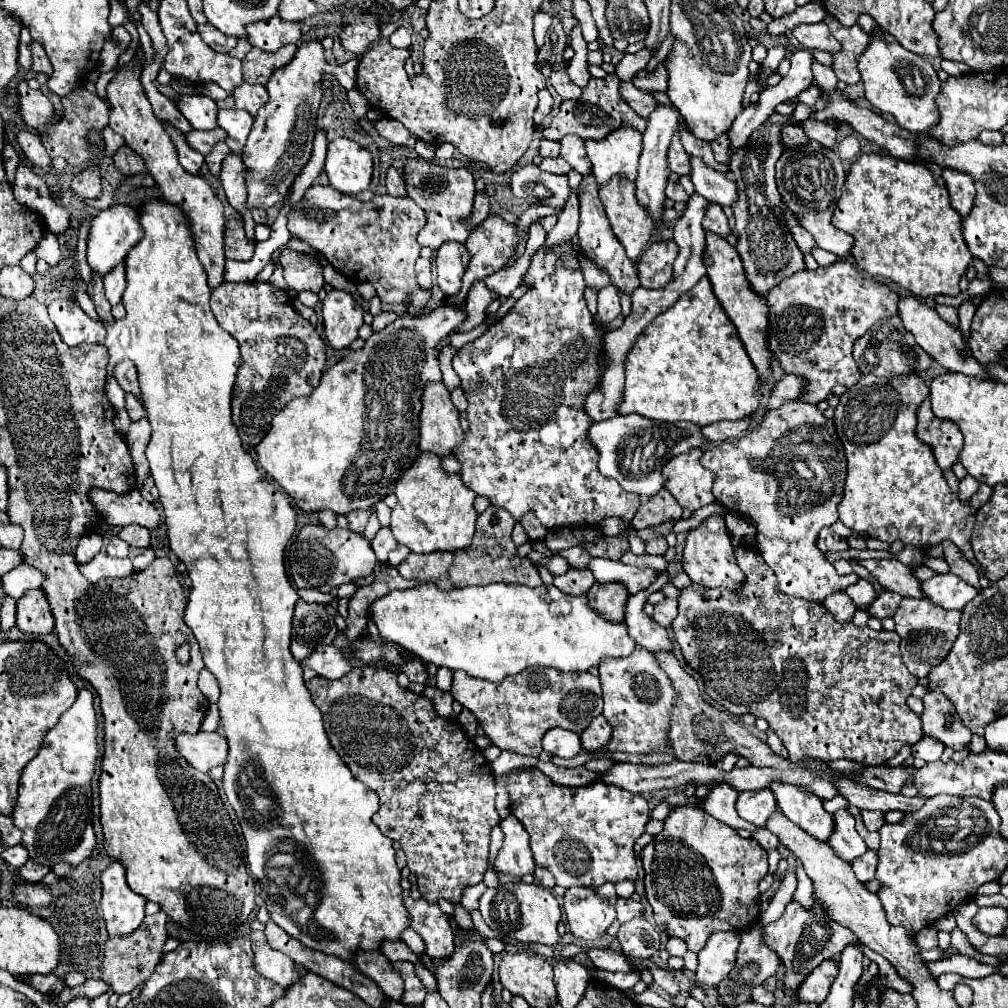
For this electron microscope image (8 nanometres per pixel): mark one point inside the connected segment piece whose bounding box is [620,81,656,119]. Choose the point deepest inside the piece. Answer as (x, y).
(643, 103)

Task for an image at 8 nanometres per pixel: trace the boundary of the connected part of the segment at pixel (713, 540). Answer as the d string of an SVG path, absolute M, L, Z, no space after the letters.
M712 515L706 517L700 527L688 531L686 545L684 545L684 555L682 555L682 567L696 585L708 585L708 587L728 587L728 589L738 589L742 585L744 577L742 571L738 569L734 561L734 547L730 533L726 529L724 517L722 515Z

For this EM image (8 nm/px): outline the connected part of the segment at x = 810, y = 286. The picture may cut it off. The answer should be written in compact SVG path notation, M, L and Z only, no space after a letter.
M846 259L816 271L804 269L768 293L768 351L786 373L806 379L798 401L818 405L834 385L850 387L860 381L862 373L852 357L854 341L878 319L896 315L898 299L886 283L872 279Z

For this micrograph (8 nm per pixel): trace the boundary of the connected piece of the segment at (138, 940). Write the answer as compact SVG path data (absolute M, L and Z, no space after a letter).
M146 917L144 923L126 937L112 937L104 945L104 961L98 979L108 983L114 993L132 993L140 983L146 983L162 959L162 947L168 939L168 917Z

